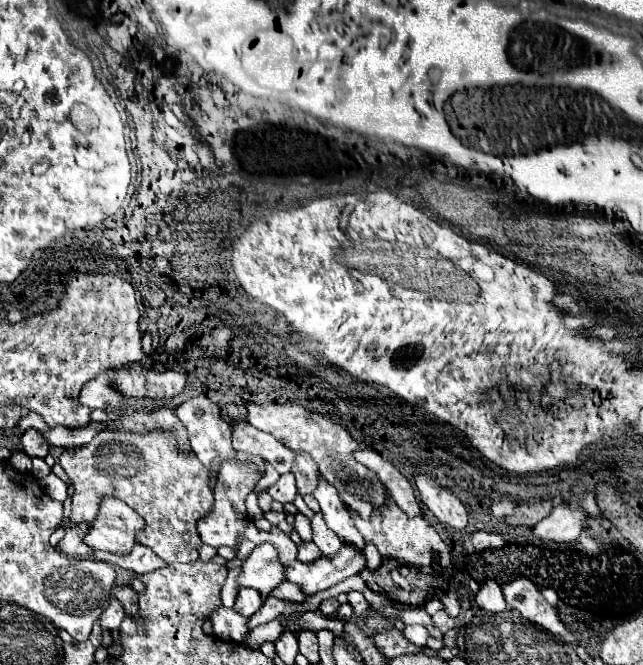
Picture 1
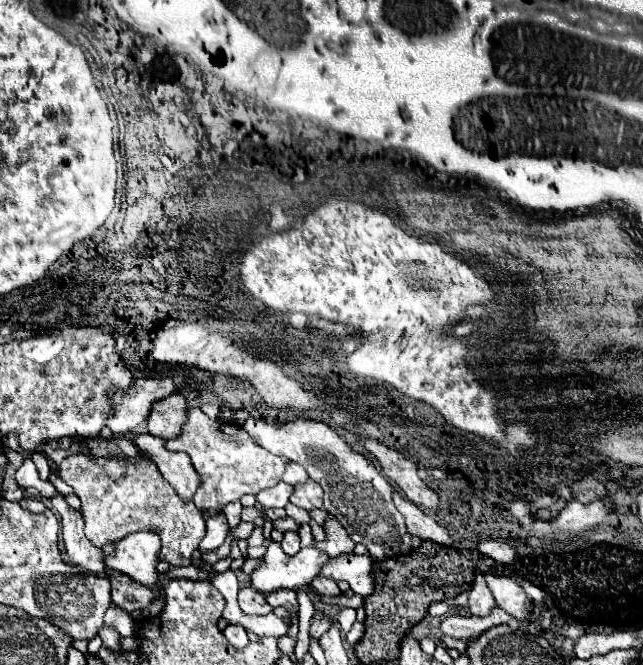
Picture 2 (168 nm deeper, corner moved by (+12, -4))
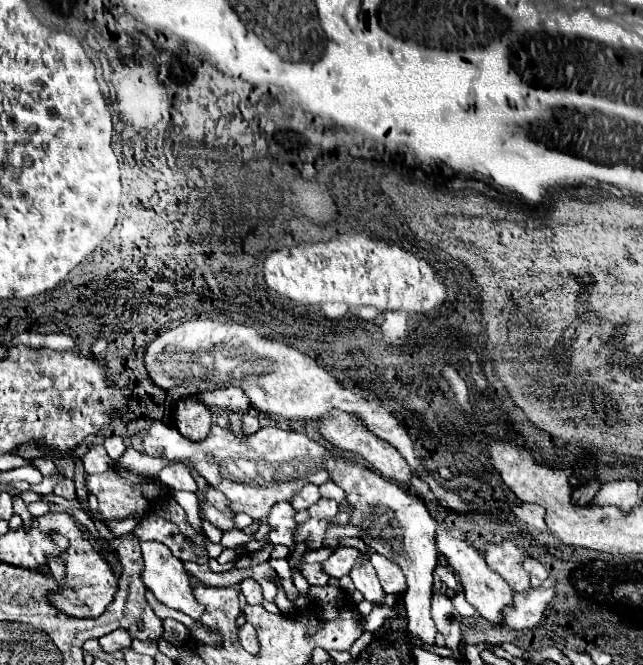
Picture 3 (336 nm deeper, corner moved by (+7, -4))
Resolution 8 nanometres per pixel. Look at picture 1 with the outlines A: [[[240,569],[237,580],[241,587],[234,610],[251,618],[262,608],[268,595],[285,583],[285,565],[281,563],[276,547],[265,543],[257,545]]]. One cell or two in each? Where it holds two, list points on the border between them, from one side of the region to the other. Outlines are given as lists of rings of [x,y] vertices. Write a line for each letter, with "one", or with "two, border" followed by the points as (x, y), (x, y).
A: two, border (241, 587), (253, 587), (264, 601)

